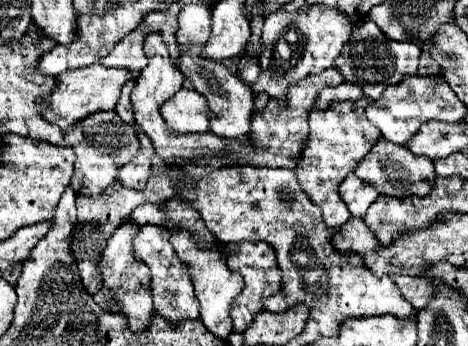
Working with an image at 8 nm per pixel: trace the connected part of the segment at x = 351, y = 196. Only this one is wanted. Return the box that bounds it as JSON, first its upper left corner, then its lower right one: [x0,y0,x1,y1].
[338,173,379,218]

